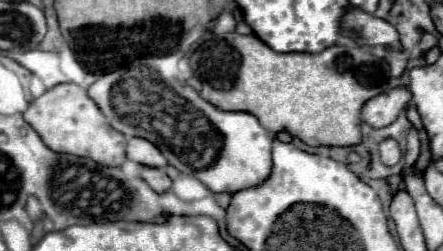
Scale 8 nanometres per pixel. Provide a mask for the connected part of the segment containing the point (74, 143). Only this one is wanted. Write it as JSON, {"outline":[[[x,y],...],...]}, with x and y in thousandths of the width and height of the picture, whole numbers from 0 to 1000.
{"outline":[[[208,283],[190,287],[190,319],[178,335],[169,327],[135,331],[131,347],[108,355],[99,378],[90,378],[86,394],[77,394],[68,410],[68,426],[54,442],[54,474],[68,506],[77,506],[77,522],[86,522],[86,538],[95,546],[95,562],[131,610],[158,610],[158,618],[176,618],[176,625],[203,625],[217,649],[230,649],[235,665],[271,665],[284,641],[284,546],[266,522],[257,522],[257,506],[248,506],[248,490],[239,482],[239,466],[230,458],[230,442],[221,434],[221,418],[199,386],[199,355],[203,339],[212,339],[230,299],[239,291],[208,291]]]}

